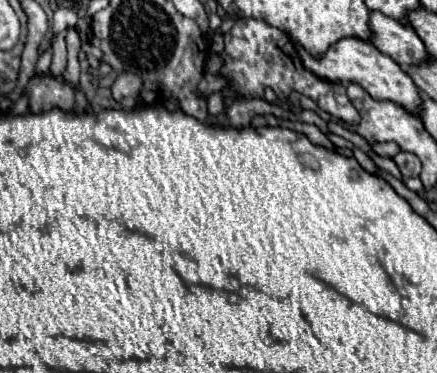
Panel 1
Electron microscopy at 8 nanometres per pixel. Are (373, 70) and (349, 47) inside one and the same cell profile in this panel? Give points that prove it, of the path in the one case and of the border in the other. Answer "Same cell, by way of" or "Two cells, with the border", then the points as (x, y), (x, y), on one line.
Same cell, by way of (359, 56)

